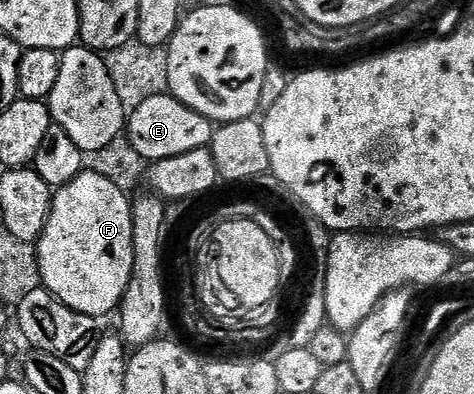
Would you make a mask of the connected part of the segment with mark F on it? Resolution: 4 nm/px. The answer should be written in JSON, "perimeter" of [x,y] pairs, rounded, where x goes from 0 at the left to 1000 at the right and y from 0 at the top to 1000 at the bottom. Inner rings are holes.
{"perimeter":[[[175,431],[114,487],[101,563],[78,614],[76,637],[91,731],[108,741],[127,766],[135,766],[135,777],[169,797],[222,807],[238,782],[243,789],[255,774],[283,683],[276,500],[215,442]]]}

